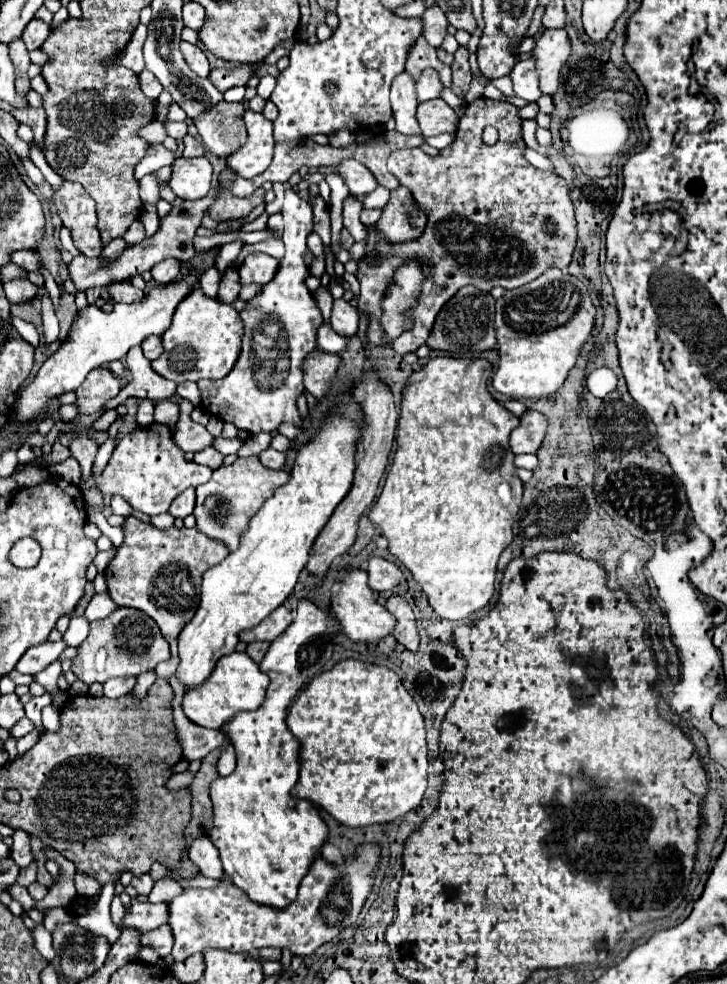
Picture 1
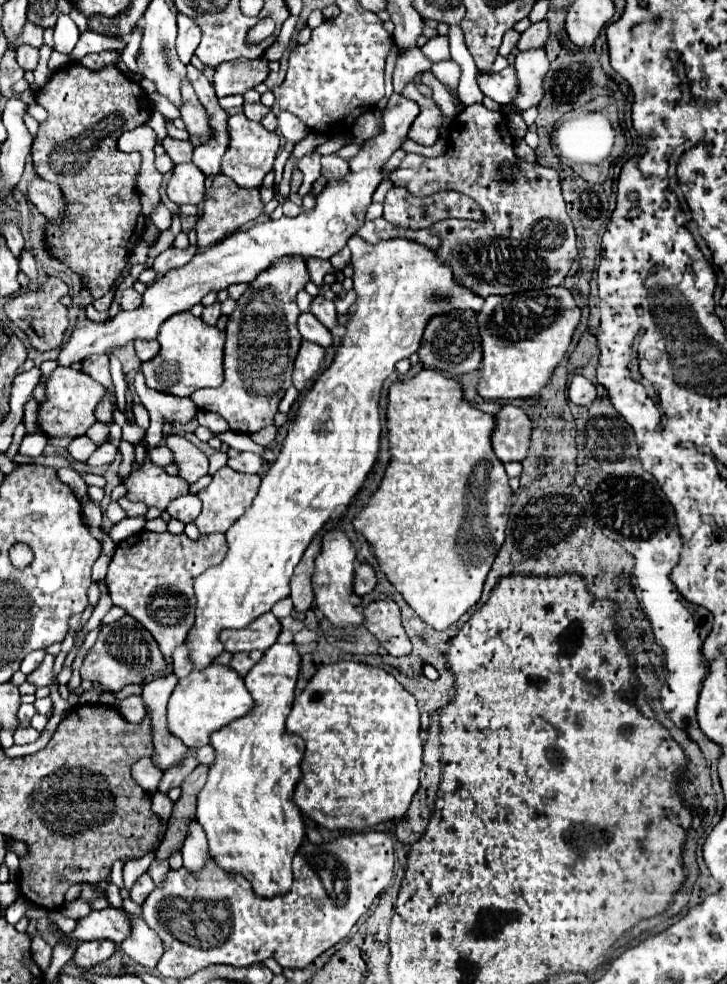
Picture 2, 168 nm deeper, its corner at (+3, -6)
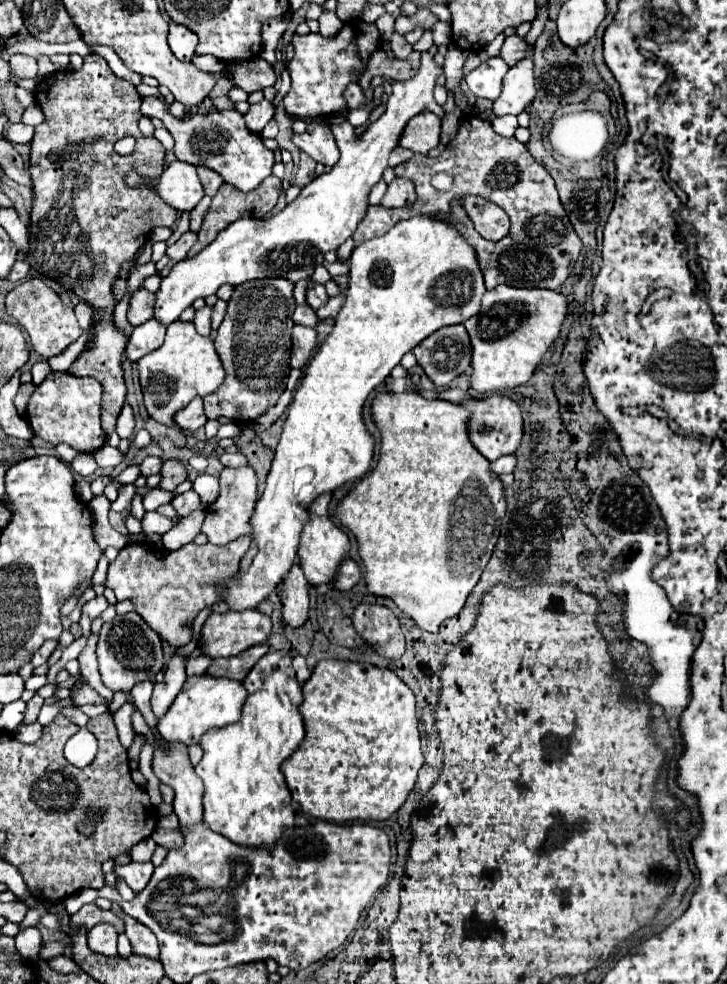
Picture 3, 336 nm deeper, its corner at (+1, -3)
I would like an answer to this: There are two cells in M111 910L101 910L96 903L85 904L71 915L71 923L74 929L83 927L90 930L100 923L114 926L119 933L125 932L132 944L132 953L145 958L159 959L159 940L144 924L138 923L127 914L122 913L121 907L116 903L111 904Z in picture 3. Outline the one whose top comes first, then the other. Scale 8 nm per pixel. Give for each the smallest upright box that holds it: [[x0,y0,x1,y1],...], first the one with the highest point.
[[71,903,125,933],[111,903,159,959]]

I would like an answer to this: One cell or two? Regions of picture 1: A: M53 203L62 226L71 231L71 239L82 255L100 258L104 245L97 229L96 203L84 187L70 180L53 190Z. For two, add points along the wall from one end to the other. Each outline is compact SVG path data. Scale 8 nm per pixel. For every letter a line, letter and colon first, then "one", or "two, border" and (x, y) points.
A: one

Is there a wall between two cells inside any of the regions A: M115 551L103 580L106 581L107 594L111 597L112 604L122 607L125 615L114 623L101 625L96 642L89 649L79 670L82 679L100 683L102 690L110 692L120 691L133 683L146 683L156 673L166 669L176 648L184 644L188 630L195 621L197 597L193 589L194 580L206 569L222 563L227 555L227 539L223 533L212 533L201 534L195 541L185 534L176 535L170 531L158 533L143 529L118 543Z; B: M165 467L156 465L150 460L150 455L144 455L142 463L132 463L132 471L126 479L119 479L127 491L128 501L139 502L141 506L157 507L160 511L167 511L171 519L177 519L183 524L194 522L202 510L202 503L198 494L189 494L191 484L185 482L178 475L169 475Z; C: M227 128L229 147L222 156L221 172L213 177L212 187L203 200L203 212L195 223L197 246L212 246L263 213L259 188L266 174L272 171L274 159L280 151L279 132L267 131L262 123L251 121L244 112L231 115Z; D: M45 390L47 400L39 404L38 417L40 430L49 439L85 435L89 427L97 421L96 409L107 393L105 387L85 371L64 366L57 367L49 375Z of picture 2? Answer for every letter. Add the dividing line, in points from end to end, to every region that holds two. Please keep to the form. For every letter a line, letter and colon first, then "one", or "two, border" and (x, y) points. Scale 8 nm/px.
A: two, border (125, 614), (129, 614), (147, 630), (155, 640), (159, 651), (169, 661)
B: two, border (188, 494), (184, 493), (176, 496), (167, 505), (165, 510)
C: two, border (220, 172), (227, 175), (238, 186), (258, 188)
D: one

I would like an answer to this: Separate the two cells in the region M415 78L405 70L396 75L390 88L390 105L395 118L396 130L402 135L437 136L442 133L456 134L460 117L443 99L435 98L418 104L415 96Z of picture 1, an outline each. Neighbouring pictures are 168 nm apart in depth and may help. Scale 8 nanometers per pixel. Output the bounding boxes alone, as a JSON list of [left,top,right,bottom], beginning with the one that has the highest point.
[[390,70,422,135],[416,98,460,136]]

